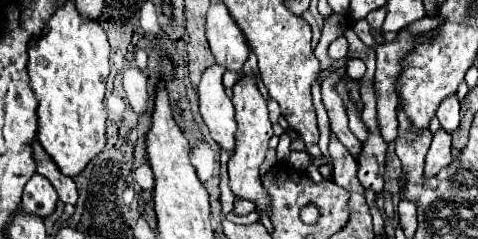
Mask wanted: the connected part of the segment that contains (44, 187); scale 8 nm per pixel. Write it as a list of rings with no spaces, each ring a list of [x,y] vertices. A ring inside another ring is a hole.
[[[35,172],[23,190],[23,200],[21,200],[23,210],[35,212],[45,218],[53,212],[55,204],[57,204],[57,192],[53,184],[45,176]]]

